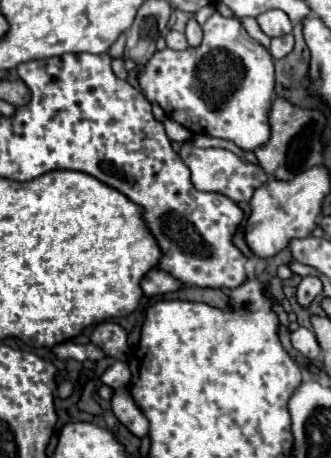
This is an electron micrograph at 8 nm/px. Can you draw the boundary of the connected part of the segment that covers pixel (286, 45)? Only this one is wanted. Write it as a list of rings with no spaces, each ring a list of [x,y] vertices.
[[[285,34],[279,38],[271,38],[269,52],[273,58],[283,58],[293,50],[293,34]]]

